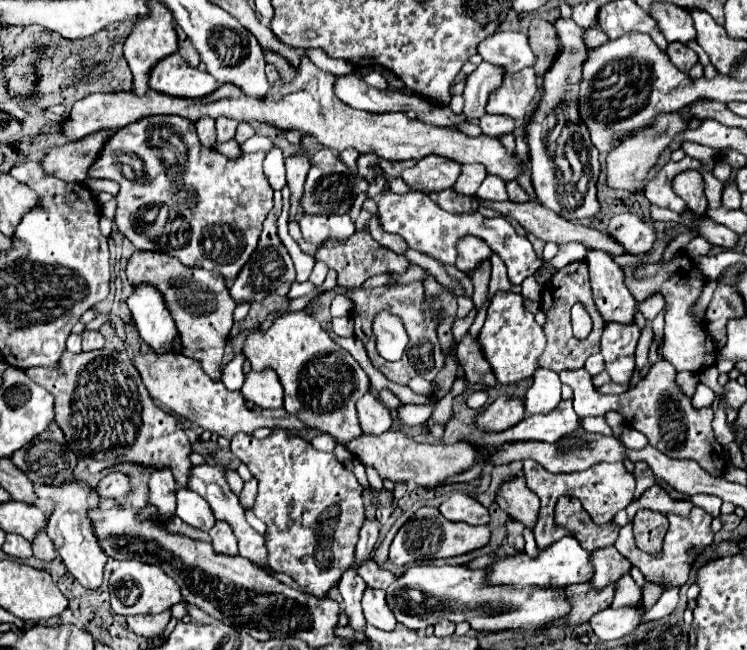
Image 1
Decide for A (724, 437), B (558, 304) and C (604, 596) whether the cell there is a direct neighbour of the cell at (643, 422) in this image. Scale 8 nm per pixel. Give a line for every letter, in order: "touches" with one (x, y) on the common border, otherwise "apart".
A: touches (713, 431)
B: touches (570, 369)
C: apart

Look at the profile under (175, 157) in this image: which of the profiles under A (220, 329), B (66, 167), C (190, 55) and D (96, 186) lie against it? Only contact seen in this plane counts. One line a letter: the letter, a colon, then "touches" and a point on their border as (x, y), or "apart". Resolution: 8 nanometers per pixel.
A: touches (185, 264)
B: touches (98, 154)
C: apart
D: touches (108, 179)

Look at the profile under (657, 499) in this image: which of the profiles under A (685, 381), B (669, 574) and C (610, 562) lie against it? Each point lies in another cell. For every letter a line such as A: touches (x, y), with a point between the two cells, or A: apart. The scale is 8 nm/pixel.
A: apart
B: touches (681, 515)
C: apart

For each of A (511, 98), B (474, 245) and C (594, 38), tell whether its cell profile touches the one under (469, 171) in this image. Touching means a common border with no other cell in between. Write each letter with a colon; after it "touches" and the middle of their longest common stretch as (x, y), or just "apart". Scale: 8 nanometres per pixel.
A: apart
B: apart
C: apart

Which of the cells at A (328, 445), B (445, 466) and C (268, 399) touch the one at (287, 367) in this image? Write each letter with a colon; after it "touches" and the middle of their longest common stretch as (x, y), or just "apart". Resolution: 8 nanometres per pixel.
A: touches (331, 436)
B: touches (350, 450)
C: touches (278, 380)

